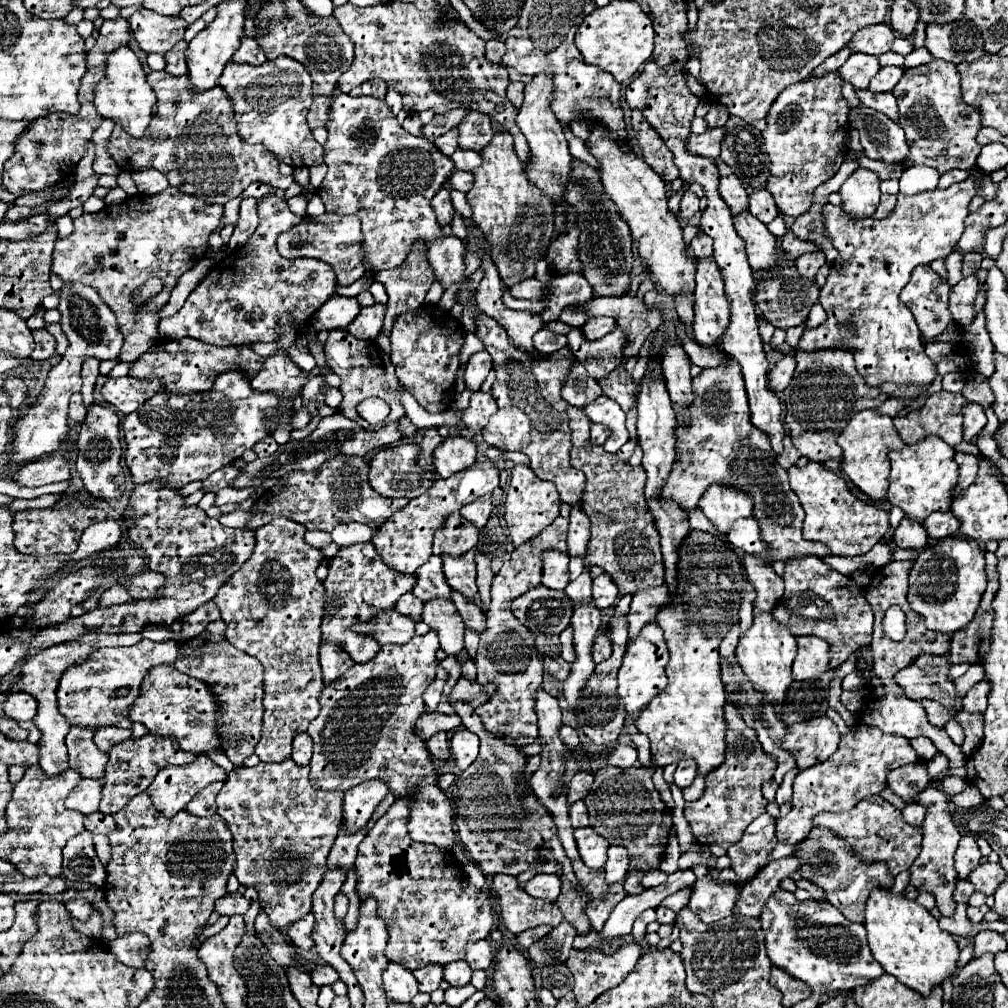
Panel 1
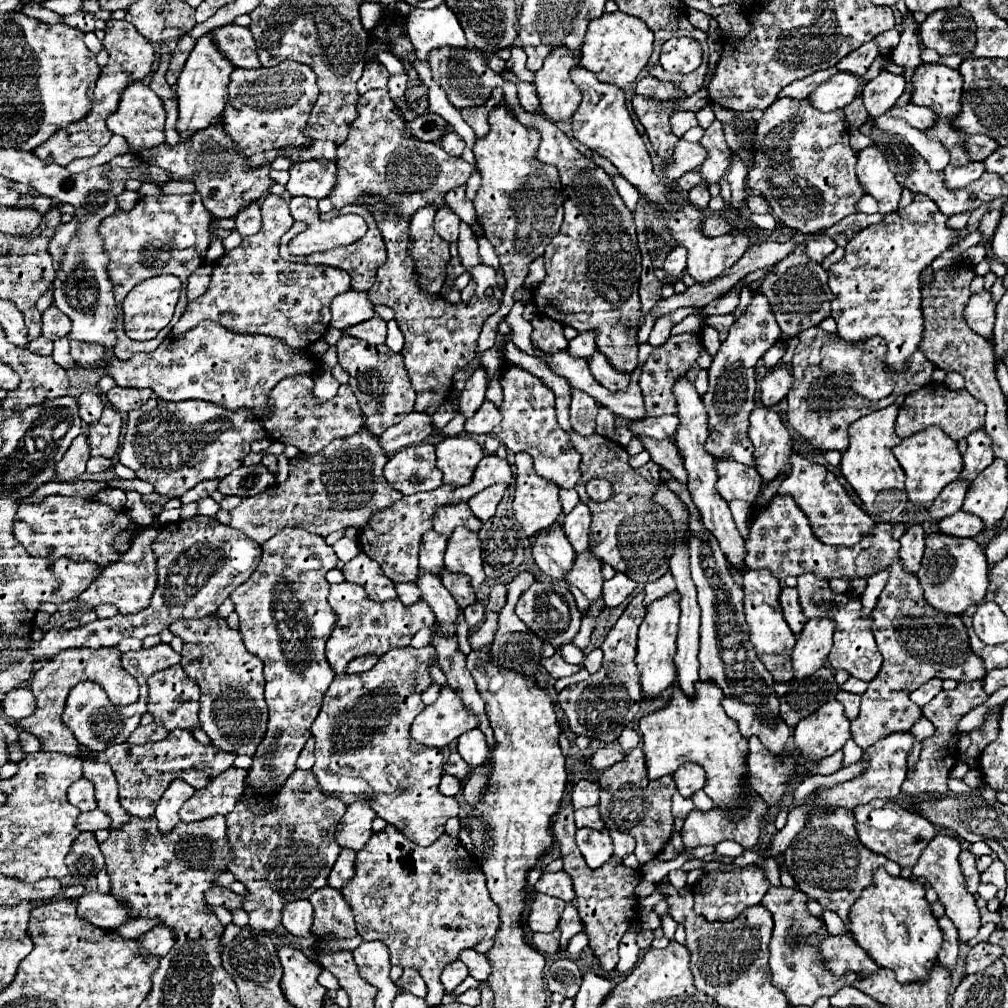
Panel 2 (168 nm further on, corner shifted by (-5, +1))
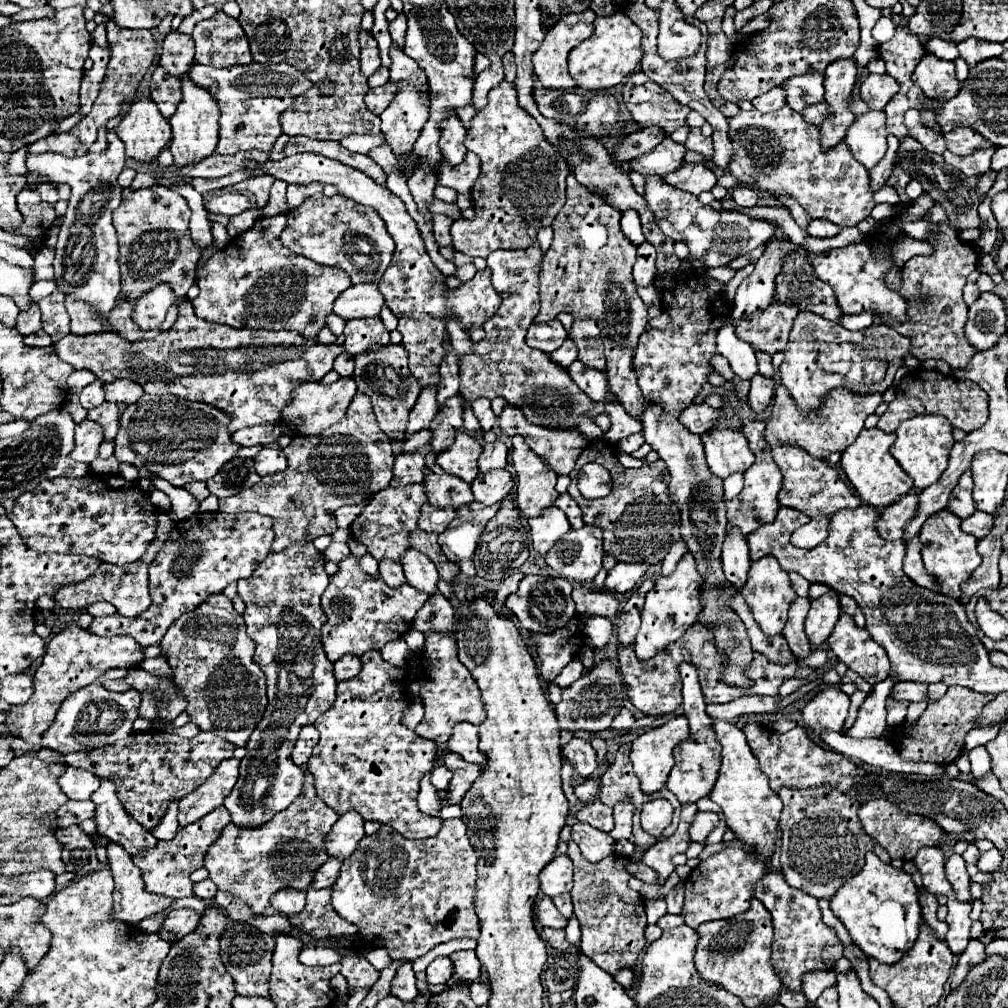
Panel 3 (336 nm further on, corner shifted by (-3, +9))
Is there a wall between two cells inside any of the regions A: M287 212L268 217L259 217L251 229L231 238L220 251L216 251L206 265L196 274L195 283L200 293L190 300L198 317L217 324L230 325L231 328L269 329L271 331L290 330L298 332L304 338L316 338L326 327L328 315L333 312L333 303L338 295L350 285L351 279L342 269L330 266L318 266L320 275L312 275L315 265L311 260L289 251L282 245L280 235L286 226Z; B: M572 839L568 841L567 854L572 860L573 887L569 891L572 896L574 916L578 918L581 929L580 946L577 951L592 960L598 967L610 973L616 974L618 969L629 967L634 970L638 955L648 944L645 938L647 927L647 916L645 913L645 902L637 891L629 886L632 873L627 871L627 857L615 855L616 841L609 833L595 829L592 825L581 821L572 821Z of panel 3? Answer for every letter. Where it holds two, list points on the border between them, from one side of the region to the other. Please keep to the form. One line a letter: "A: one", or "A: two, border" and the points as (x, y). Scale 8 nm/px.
A: one
B: two, border (571, 839), (579, 848), (579, 851), (592, 862), (604, 858), (608, 854), (614, 854)

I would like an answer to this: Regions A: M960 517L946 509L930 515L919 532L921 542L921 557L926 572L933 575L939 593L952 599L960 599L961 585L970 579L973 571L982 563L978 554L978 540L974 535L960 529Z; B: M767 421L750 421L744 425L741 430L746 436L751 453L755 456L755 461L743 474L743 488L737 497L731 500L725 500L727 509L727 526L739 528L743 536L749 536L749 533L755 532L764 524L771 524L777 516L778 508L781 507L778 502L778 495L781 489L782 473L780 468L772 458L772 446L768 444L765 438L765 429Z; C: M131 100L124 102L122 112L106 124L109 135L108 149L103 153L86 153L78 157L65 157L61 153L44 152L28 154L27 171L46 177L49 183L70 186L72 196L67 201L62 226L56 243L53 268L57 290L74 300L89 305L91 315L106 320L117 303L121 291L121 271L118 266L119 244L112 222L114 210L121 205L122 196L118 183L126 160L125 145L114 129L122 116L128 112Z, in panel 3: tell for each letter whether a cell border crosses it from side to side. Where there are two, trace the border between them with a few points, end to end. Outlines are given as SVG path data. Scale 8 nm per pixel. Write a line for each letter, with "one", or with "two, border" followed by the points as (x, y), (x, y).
A: one
B: one
C: one

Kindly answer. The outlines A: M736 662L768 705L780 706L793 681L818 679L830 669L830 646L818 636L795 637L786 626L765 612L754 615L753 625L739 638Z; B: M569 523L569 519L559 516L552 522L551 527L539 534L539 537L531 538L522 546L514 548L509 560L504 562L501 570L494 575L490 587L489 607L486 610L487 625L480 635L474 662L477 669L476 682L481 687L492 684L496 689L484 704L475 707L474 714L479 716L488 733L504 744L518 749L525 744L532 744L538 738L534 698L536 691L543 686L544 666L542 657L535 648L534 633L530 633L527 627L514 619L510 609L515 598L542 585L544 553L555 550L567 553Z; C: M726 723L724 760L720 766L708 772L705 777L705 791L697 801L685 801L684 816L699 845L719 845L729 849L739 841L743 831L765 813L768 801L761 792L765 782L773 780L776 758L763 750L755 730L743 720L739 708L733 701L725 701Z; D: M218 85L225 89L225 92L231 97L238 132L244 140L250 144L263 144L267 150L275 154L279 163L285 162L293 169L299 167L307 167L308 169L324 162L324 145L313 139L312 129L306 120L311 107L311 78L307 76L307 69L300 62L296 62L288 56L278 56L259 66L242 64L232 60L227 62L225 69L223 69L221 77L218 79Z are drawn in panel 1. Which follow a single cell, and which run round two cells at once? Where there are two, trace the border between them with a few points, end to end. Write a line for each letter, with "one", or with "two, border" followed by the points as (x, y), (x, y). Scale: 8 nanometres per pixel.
A: two, border (796, 637), (797, 650), (791, 664), (793, 680)
B: one
C: one
D: one

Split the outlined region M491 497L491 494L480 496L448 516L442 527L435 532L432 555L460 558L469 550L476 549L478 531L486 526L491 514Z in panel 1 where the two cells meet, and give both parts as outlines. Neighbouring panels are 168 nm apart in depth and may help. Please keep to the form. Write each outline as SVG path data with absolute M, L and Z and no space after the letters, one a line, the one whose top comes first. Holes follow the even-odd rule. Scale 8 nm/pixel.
M491 494L486 496L480 496L477 500L462 506L460 513L464 520L468 520L472 526L476 526L476 529L480 531L486 526L491 510L492 510L492 498Z
M458 511L448 516L442 527L435 532L432 555L460 558L469 550L476 549L477 544L478 529L464 520Z

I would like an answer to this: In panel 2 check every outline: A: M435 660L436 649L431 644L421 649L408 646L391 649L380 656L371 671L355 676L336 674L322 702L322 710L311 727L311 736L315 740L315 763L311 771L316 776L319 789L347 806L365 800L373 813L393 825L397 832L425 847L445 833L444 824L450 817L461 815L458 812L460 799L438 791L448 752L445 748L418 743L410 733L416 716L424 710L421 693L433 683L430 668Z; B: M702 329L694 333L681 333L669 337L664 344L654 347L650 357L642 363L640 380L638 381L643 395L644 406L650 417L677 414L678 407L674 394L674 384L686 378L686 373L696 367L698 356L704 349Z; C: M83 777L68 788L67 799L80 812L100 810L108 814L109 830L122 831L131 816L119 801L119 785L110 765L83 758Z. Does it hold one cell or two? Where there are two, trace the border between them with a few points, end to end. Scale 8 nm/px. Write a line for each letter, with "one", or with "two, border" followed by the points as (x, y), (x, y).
A: one
B: one
C: two, border (83, 775), (94, 785), (94, 797), (97, 807)

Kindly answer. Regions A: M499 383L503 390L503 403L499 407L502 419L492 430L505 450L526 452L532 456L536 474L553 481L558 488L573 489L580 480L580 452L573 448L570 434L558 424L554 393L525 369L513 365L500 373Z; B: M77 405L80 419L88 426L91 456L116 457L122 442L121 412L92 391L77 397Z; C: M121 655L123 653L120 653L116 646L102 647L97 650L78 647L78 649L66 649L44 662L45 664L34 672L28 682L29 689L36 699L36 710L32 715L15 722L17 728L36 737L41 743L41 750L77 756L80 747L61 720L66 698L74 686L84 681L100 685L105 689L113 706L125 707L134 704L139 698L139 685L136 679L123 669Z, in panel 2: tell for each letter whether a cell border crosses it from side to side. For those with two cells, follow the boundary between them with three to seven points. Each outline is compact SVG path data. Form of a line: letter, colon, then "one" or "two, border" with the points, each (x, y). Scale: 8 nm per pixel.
A: one
B: two, border (106, 403), (98, 418), (87, 424)
C: one

